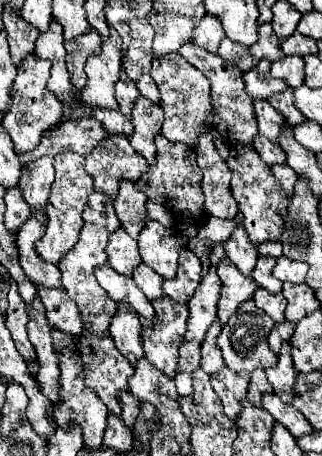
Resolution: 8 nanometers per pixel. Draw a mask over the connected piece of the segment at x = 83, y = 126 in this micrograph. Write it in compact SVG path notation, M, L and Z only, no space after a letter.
M79 118L79 120L67 120L59 124L53 134L43 134L39 148L35 152L27 152L27 156L19 156L21 164L29 164L49 152L57 154L57 146L65 146L81 156L89 156L95 146L99 146L103 140L107 140L107 130L99 120L91 118Z

